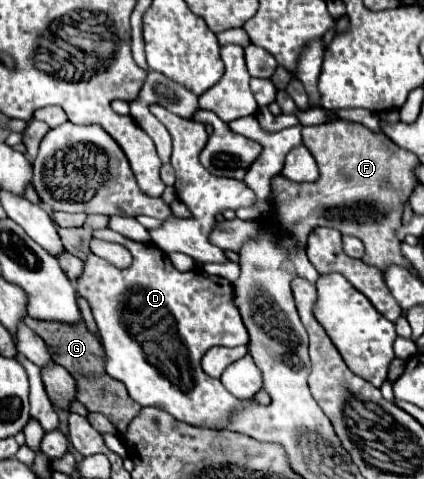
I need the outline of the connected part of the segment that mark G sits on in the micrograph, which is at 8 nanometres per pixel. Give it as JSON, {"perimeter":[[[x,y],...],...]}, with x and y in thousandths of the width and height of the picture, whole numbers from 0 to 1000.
{"perimeter":[[[71,660],[57,664],[57,676],[66,685],[75,685],[113,722],[113,735],[123,743],[123,752],[142,764],[151,764],[179,793],[179,835],[189,835],[208,860],[236,860],[245,864],[278,902],[297,902],[302,885],[325,868],[330,852],[325,839],[316,839],[302,823],[297,823],[297,806],[288,806],[288,797],[259,789],[245,777],[245,731],[236,710],[226,706],[226,697],[217,697],[198,668],[179,672],[175,681],[156,681],[151,672],[99,672],[99,668],[80,668]]]}

